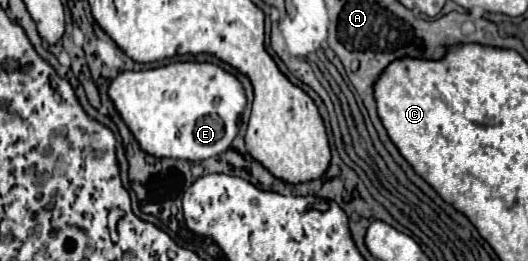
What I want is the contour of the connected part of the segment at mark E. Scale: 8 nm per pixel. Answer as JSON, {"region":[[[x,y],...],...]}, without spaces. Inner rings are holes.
{"region":[[[169,63],[145,71],[123,71],[109,85],[109,99],[119,111],[121,119],[137,139],[139,147],[153,157],[171,157],[191,163],[225,153],[235,135],[239,133],[239,119],[245,109],[243,85],[231,73],[223,71],[213,63]]]}

